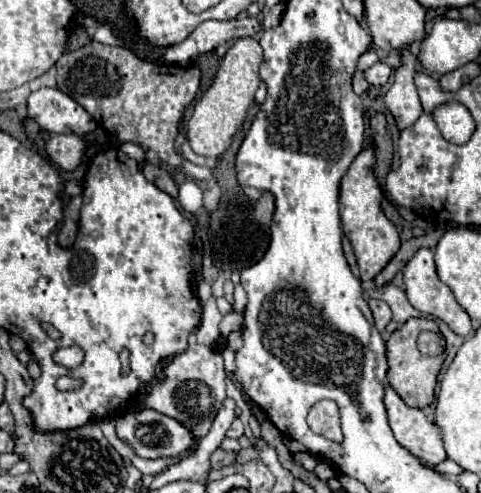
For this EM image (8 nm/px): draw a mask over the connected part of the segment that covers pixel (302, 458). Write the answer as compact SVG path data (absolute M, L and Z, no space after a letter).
M294 454L294 456L292 456L292 460L294 460L296 464L300 464L304 470L308 470L308 472L314 472L316 458L314 458L312 454Z

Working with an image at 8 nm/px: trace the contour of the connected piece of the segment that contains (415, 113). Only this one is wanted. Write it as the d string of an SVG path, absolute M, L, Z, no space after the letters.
M402 48L400 62L402 64L396 68L396 74L394 74L394 84L386 92L384 100L388 110L396 118L398 128L404 130L418 120L418 116L422 114L422 104L418 100L418 90L414 84L414 76L418 72L416 56L408 48Z

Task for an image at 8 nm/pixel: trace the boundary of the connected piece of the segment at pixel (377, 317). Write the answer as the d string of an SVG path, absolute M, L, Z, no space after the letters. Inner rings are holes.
M370 300L370 310L374 314L374 324L378 328L378 332L384 332L386 324L392 320L392 312L390 312L390 306L382 300Z

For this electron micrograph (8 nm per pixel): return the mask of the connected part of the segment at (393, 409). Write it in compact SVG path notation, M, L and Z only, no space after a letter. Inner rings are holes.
M386 386L384 404L388 412L388 424L402 448L406 448L412 456L418 456L428 464L446 460L440 430L430 420L430 416L426 416L418 408L406 406L390 386Z

